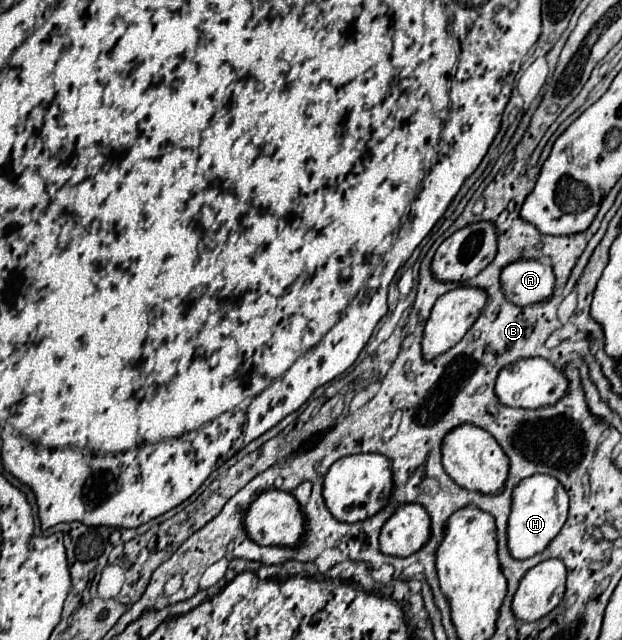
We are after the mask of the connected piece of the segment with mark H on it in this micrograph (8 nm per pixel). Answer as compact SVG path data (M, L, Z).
M535 474L523 478L511 494L511 514L507 520L507 546L513 558L531 558L545 550L545 546L559 534L567 520L569 496L565 488L549 474Z

